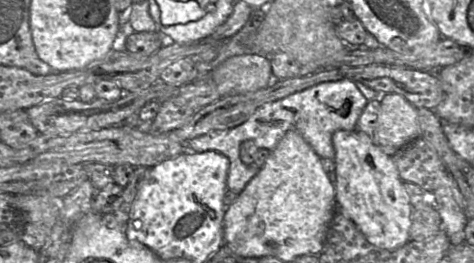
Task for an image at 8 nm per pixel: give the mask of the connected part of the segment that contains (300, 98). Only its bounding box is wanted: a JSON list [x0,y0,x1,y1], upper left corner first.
[186,78,384,194]

